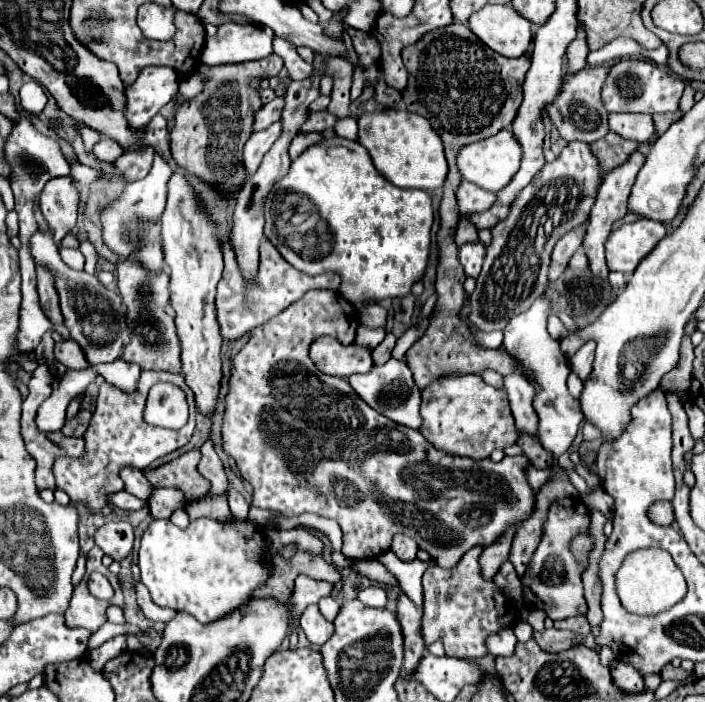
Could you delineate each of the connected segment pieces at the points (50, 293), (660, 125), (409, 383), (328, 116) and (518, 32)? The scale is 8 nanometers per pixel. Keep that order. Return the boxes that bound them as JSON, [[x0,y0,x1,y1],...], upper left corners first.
[[36,265,62,325],[654,111,682,137],[348,359,422,429],[300,111,336,133],[468,5,532,57]]

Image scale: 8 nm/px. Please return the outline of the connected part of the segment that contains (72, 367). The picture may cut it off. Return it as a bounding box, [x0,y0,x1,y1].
[54,339,90,371]

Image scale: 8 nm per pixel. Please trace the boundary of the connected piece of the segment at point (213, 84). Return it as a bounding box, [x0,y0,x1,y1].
[170,53,284,197]

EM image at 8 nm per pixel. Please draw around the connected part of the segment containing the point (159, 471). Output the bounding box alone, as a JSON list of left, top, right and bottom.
[144,449,210,503]

